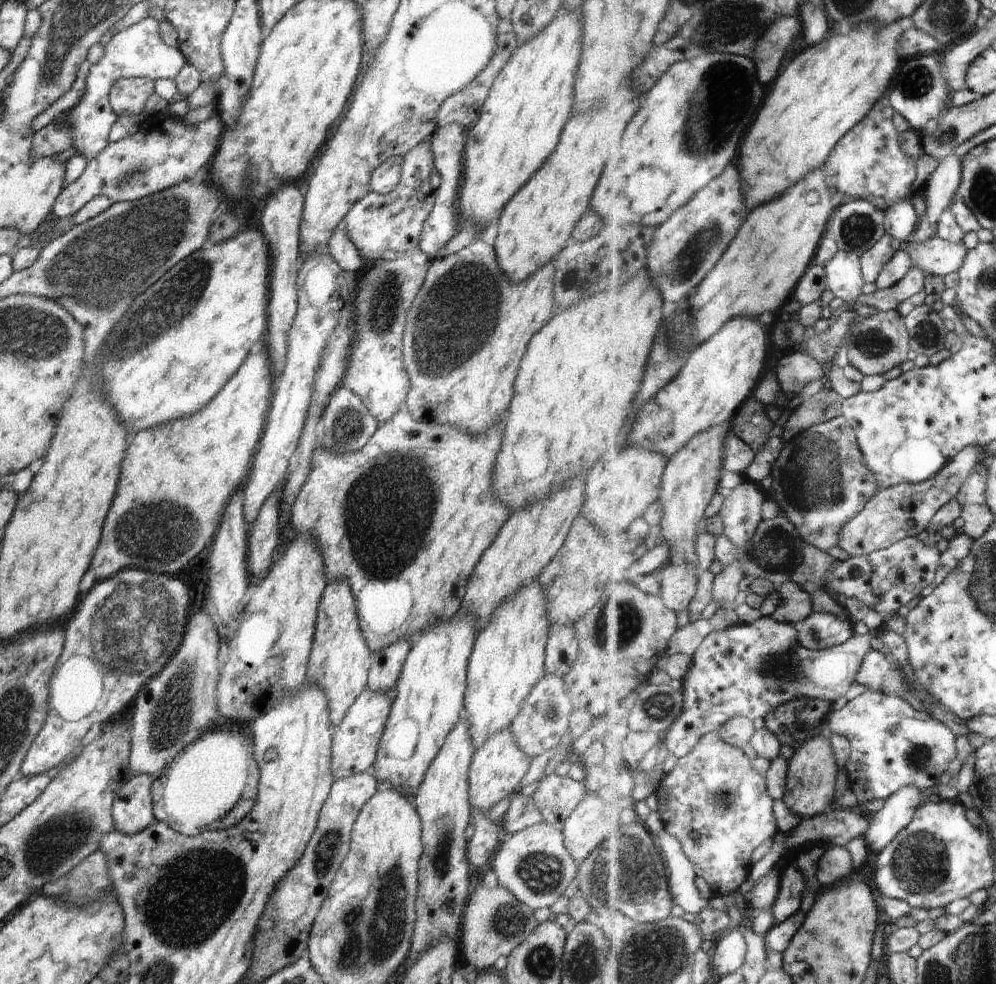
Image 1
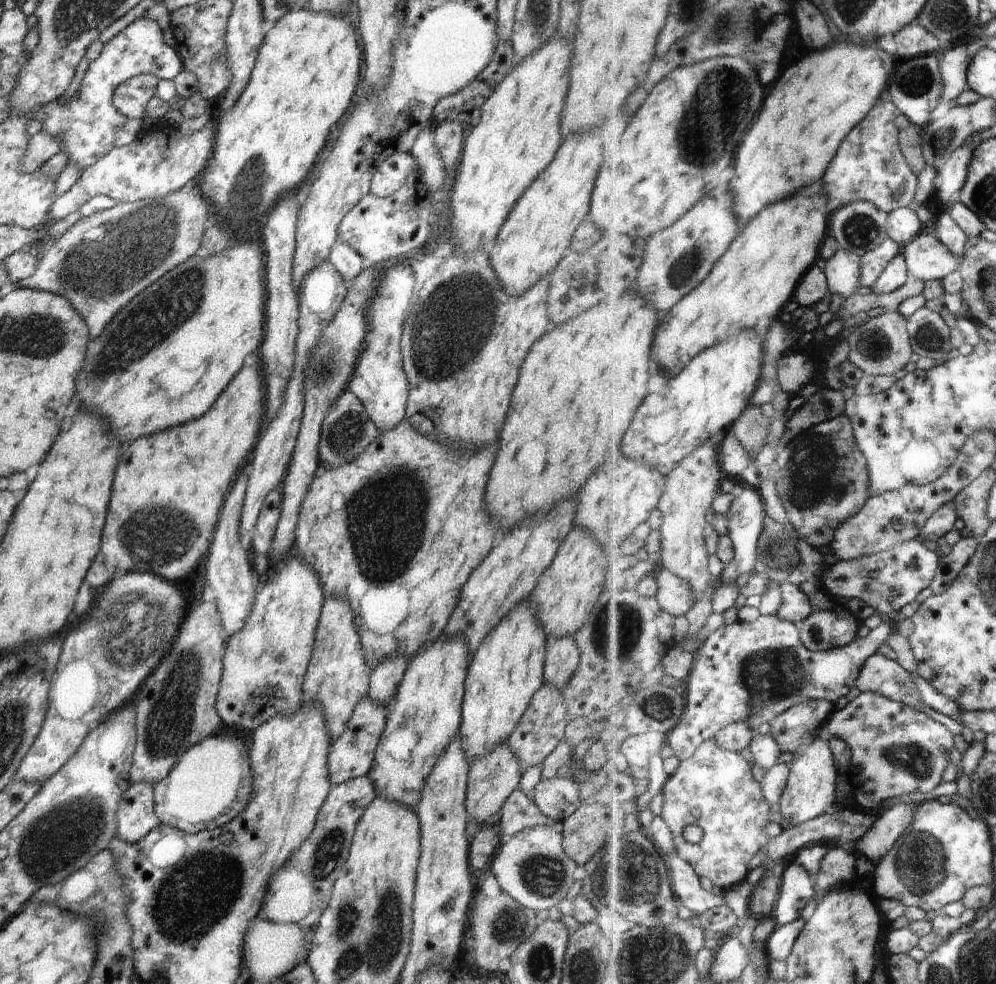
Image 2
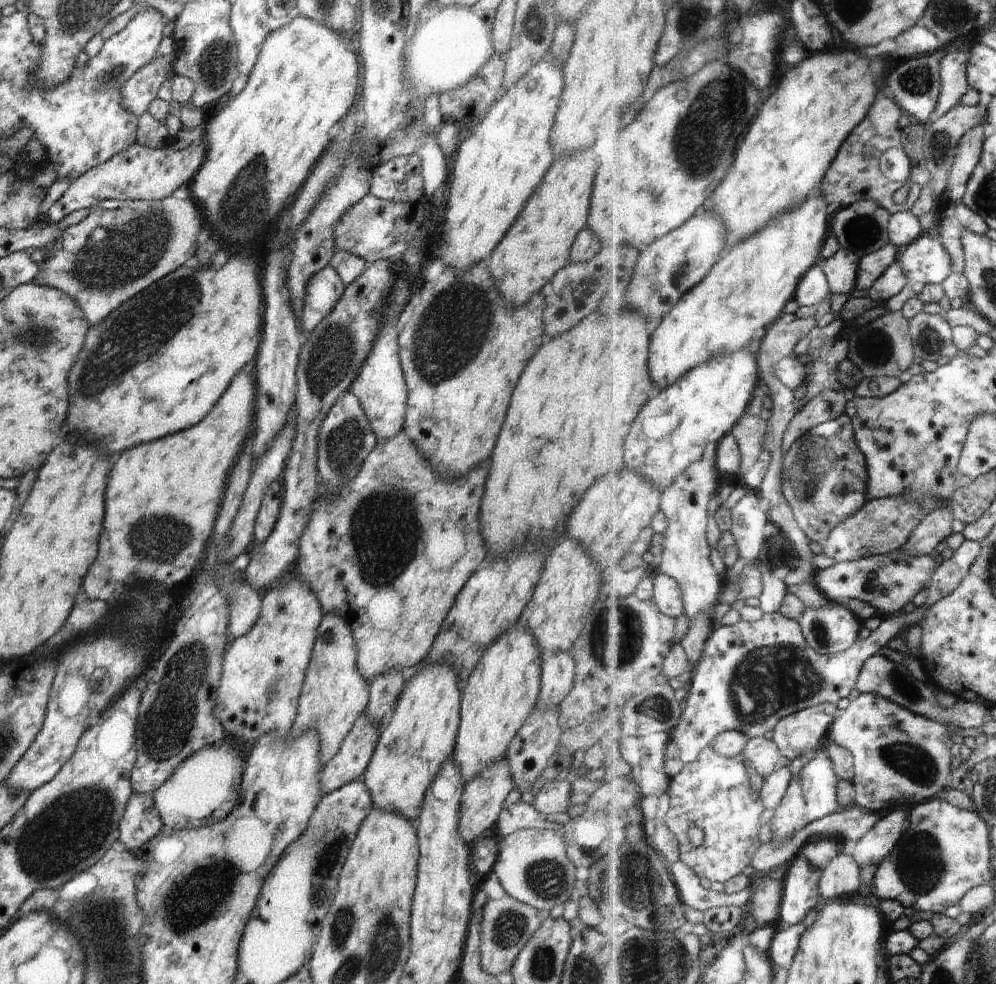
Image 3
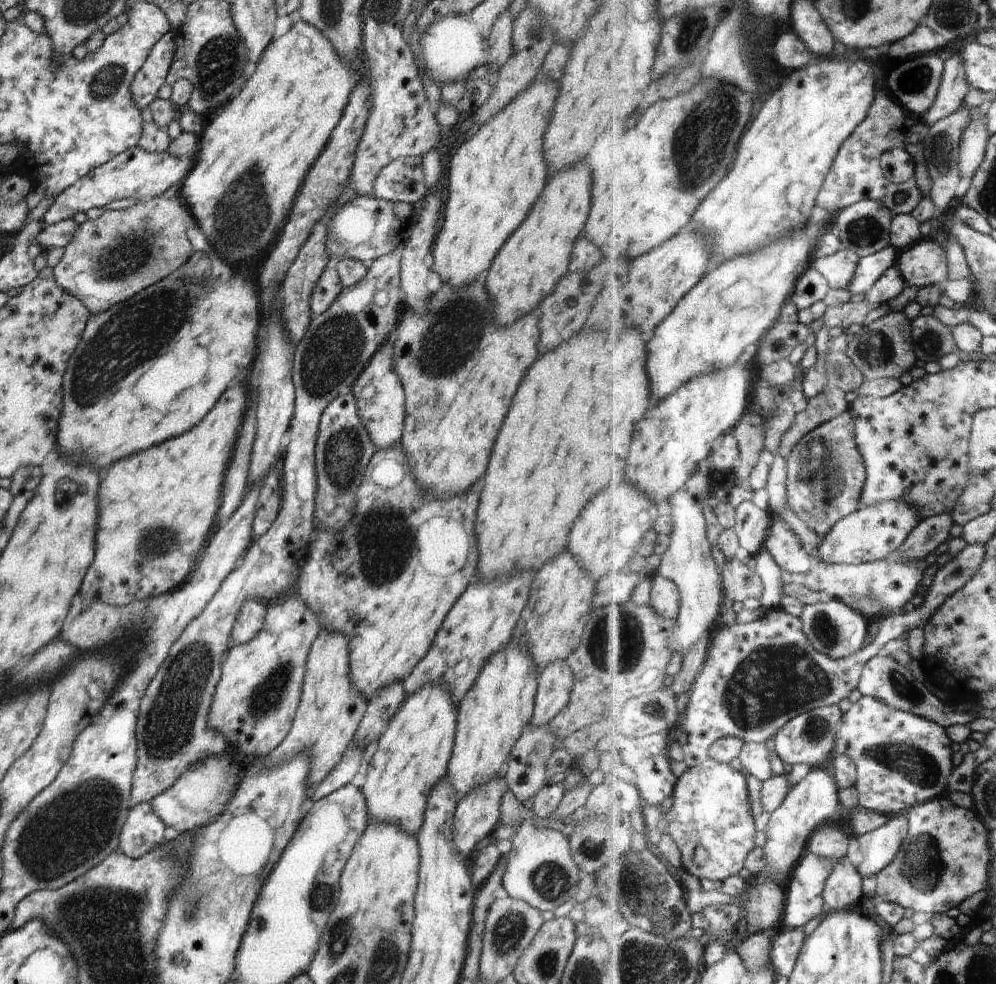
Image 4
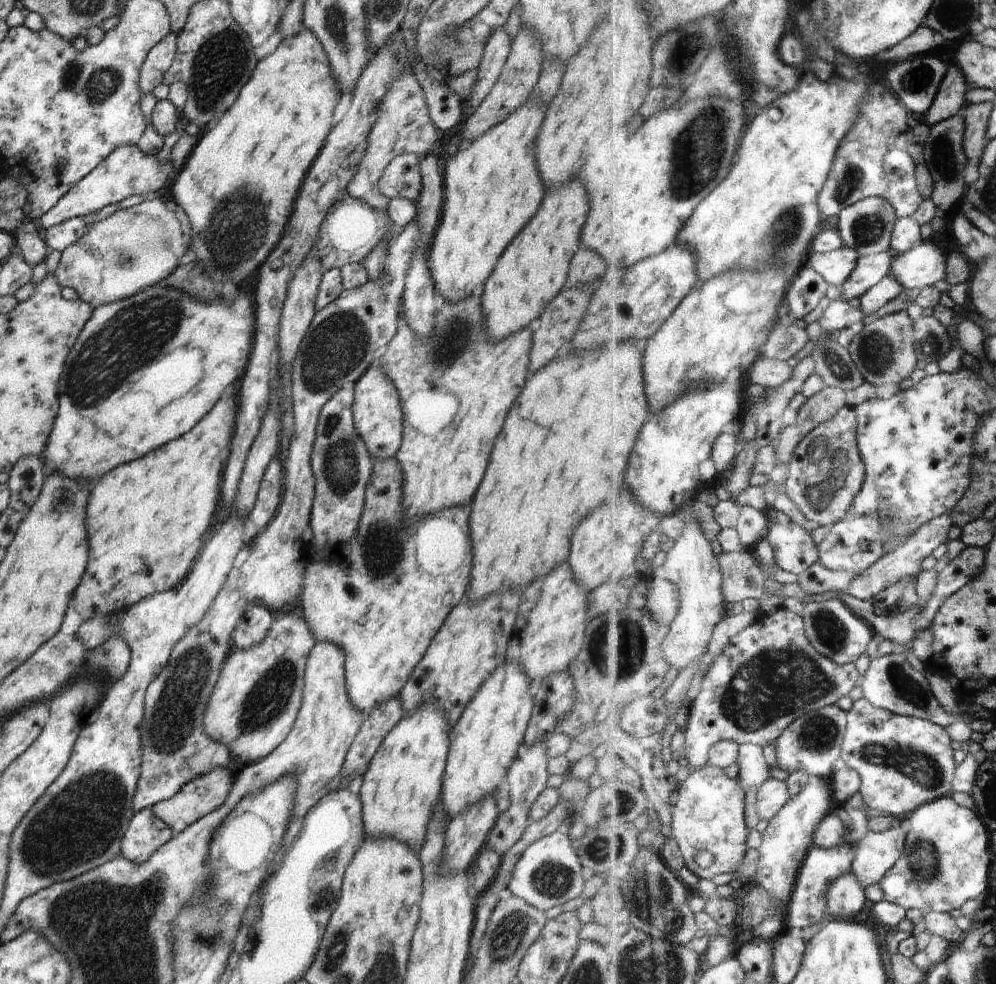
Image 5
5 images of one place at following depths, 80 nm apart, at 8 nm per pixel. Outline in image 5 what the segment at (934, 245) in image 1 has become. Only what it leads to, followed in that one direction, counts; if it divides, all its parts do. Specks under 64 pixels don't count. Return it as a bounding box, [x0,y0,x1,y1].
[891,243,948,288]

